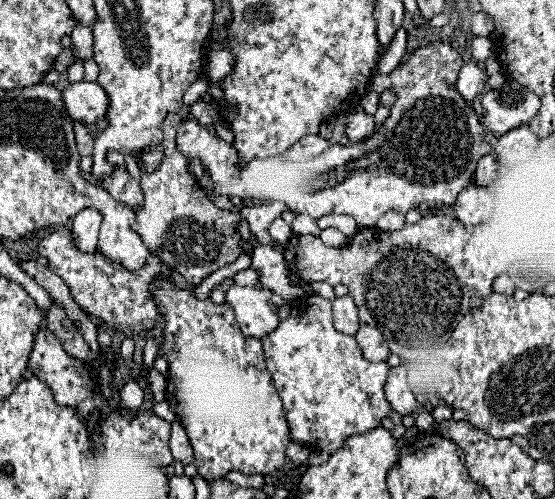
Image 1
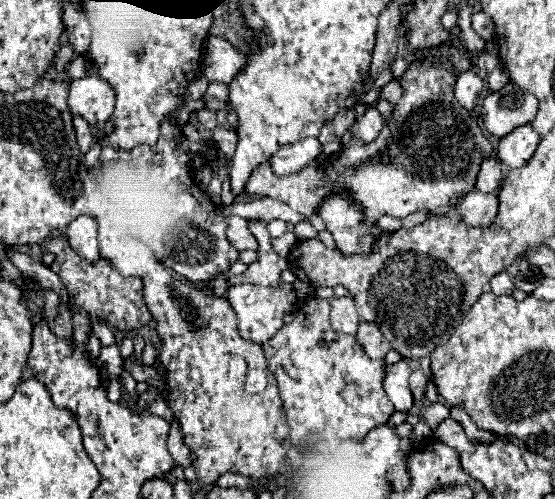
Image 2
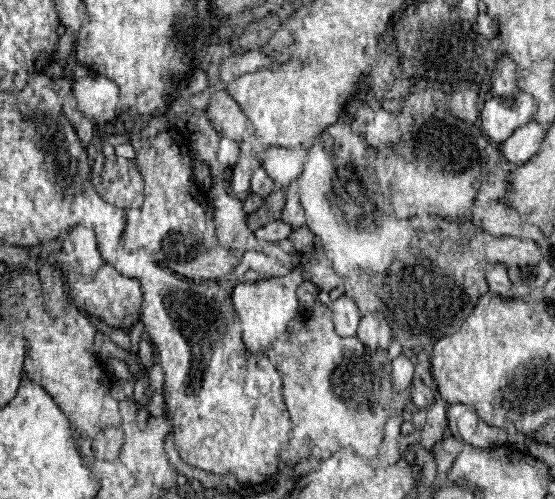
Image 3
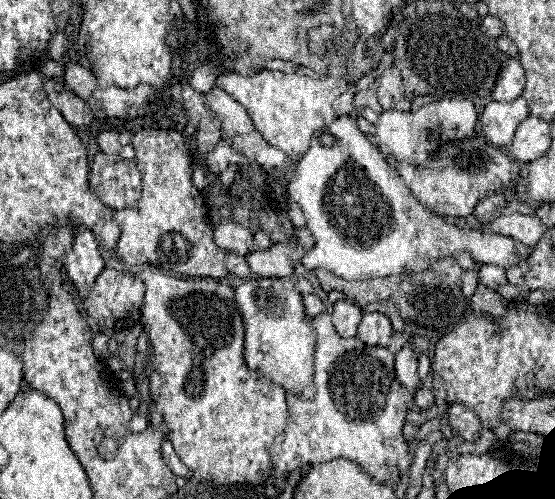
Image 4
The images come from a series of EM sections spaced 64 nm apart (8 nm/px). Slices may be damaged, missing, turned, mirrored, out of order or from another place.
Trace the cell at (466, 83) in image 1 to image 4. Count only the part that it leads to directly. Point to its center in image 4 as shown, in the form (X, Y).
(415, 138)

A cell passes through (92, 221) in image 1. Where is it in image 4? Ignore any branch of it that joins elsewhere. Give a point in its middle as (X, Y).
(85, 265)

